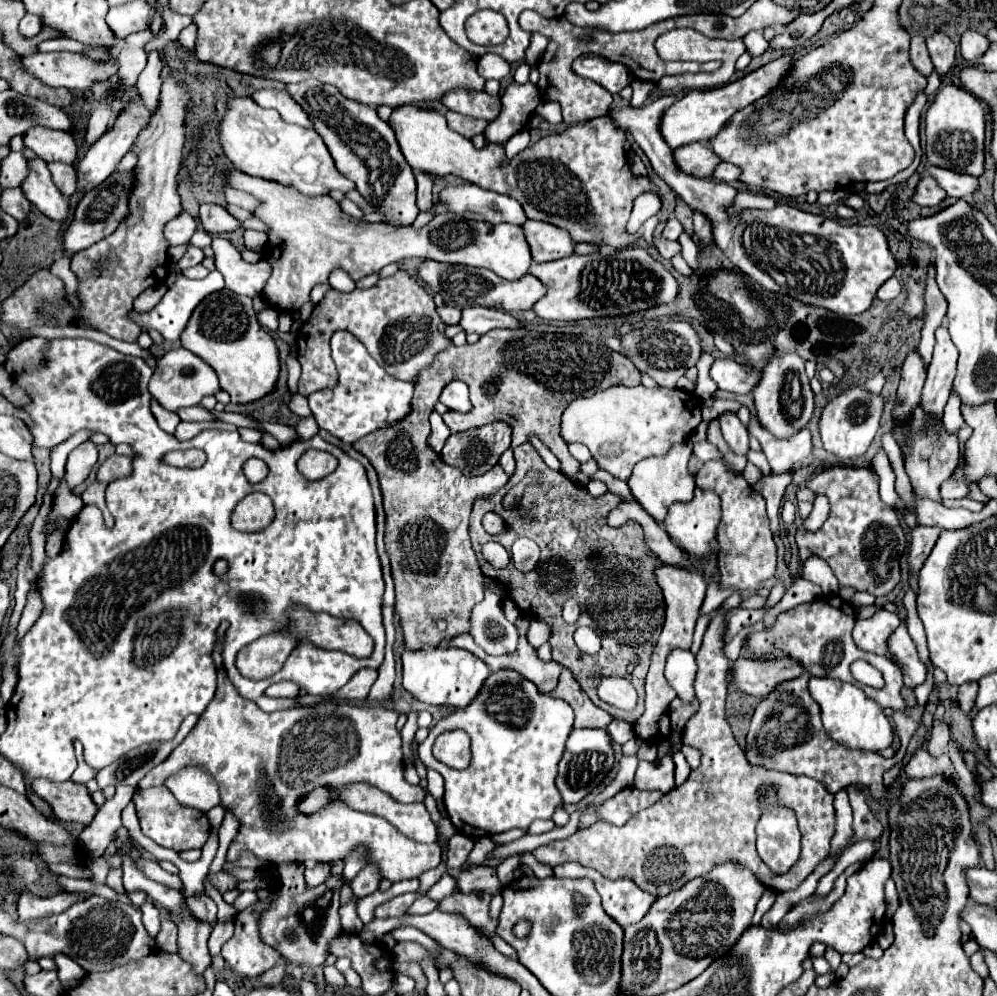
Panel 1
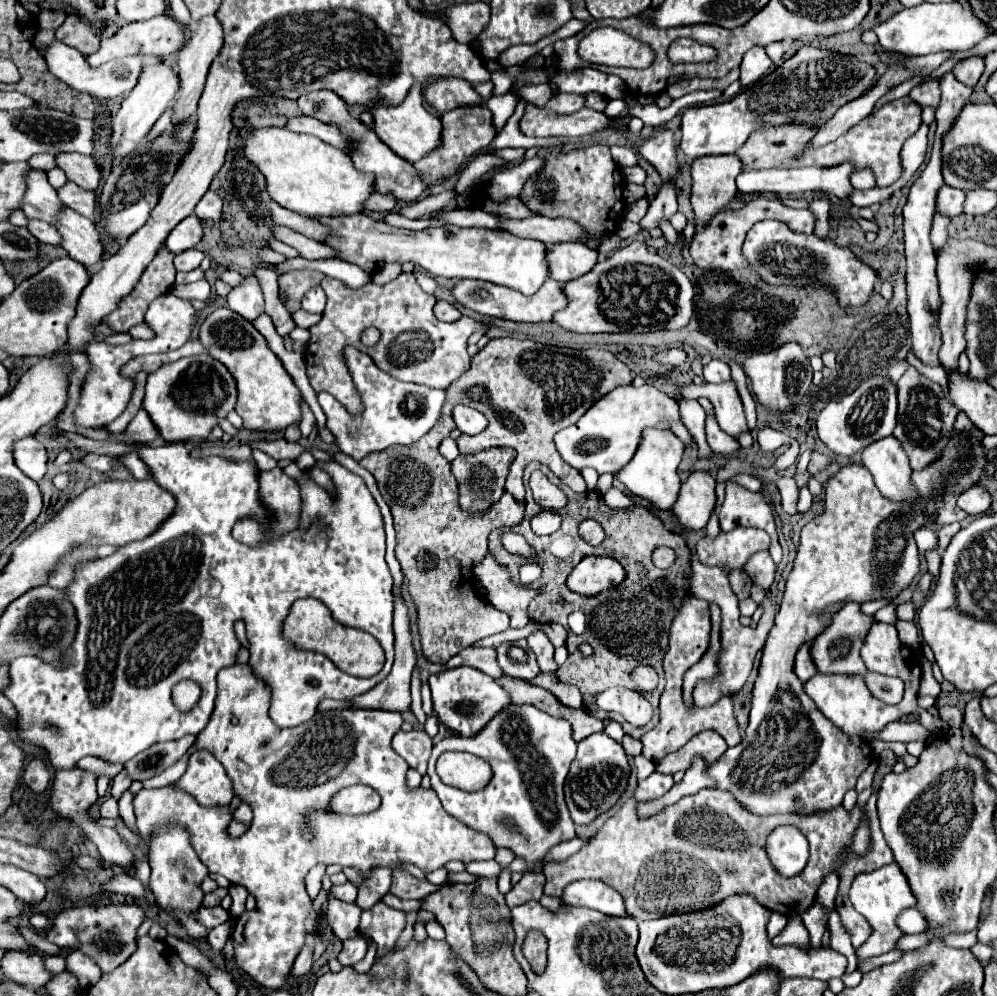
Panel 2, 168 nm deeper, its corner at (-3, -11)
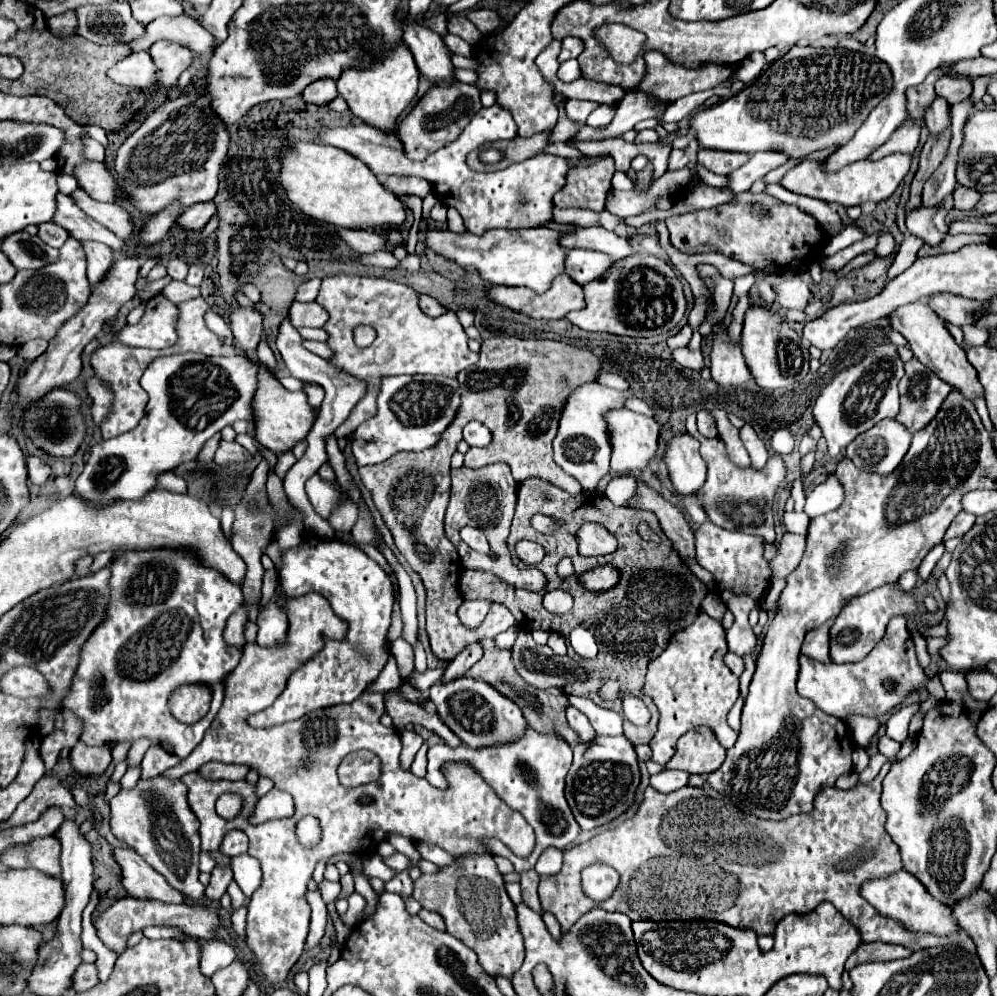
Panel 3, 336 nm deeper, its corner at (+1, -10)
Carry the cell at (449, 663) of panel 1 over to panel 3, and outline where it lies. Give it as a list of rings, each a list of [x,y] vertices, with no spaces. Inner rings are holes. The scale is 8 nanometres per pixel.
[[[459,677],[451,683],[435,683],[429,689],[429,699],[435,703],[443,723],[447,723],[447,727],[473,749],[513,741],[521,737],[527,727],[521,709],[509,697],[479,679]]]

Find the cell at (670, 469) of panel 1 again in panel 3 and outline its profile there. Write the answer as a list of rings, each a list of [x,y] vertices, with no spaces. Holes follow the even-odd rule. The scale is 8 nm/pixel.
[[[617,409],[617,411],[607,413],[607,423],[609,423],[609,429],[611,429],[611,445],[613,445],[611,475],[621,477],[621,475],[631,475],[635,471],[647,469],[651,465],[651,459],[657,453],[661,425],[655,419],[633,413],[629,409]]]

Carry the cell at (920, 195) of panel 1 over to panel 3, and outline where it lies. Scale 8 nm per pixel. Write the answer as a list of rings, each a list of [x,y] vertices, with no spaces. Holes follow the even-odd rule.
[[[957,187],[953,191],[953,209],[959,211],[971,211],[971,207],[979,201],[979,191],[969,189],[969,187]]]

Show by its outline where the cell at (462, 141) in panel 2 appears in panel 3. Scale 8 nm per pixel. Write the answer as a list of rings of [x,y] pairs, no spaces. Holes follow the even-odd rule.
[[[455,83],[451,87],[441,87],[441,85],[431,87],[429,93],[399,125],[399,139],[405,147],[405,155],[411,161],[427,159],[427,155],[435,153],[439,147],[445,147],[447,143],[455,141],[463,133],[465,125],[473,119],[475,111],[479,111],[481,107],[483,105],[479,101],[479,89],[475,85]]]

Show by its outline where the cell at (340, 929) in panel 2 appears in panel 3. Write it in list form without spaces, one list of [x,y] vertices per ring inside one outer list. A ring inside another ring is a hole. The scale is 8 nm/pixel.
[[[307,891],[307,901],[311,905],[311,927],[309,927],[309,937],[307,937],[307,949],[315,949],[325,933],[327,925],[327,905],[321,899],[319,891]]]

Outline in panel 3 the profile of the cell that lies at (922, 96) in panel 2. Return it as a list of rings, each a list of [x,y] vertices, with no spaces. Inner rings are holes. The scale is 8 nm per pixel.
[[[937,95],[923,113],[923,117],[929,133],[941,133],[949,125],[949,103]]]

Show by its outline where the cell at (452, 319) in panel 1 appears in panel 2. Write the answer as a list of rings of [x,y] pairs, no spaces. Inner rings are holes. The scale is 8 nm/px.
[[[437,300],[433,312],[435,312],[437,320],[441,320],[441,322],[455,322],[461,318],[461,312],[453,304],[449,304],[447,300]]]

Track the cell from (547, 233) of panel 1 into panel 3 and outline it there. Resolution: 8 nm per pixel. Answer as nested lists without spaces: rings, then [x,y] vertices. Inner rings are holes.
[[[569,249],[565,259],[565,275],[575,279],[575,283],[585,285],[593,279],[599,279],[611,267],[611,263],[611,257],[599,251]]]

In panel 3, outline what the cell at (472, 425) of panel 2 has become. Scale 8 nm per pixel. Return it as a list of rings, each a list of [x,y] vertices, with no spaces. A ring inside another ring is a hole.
[[[469,421],[463,427],[463,439],[471,447],[485,447],[491,441],[491,433],[489,433],[489,429],[481,421]]]

